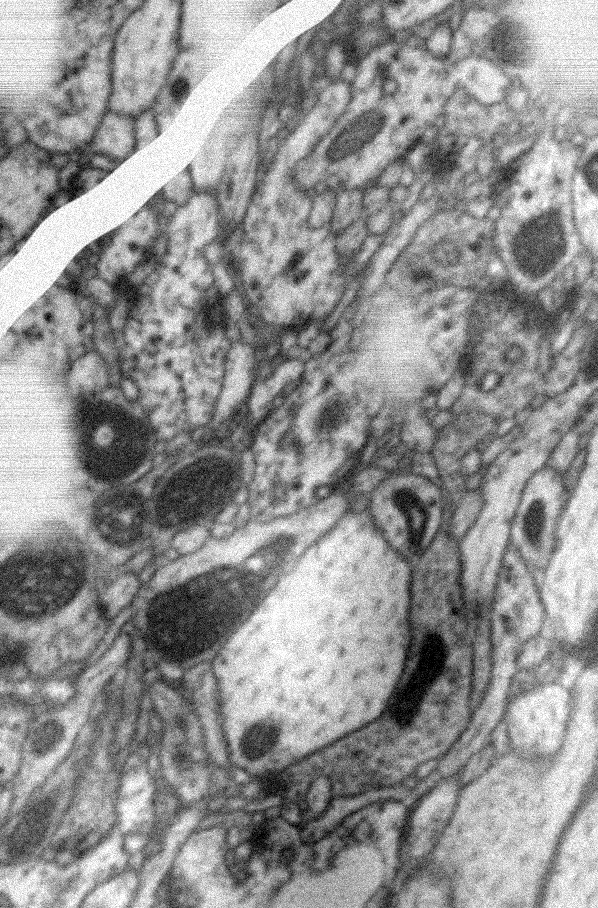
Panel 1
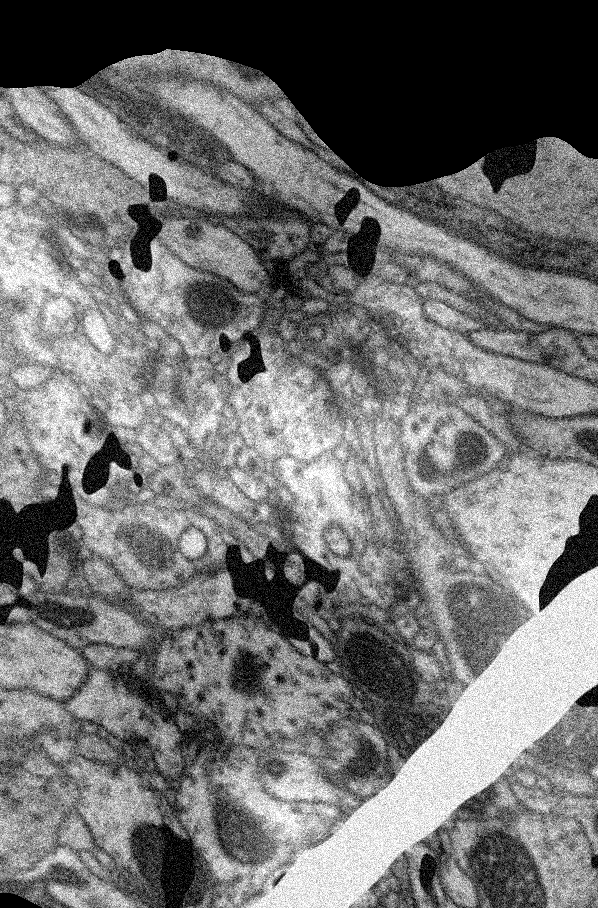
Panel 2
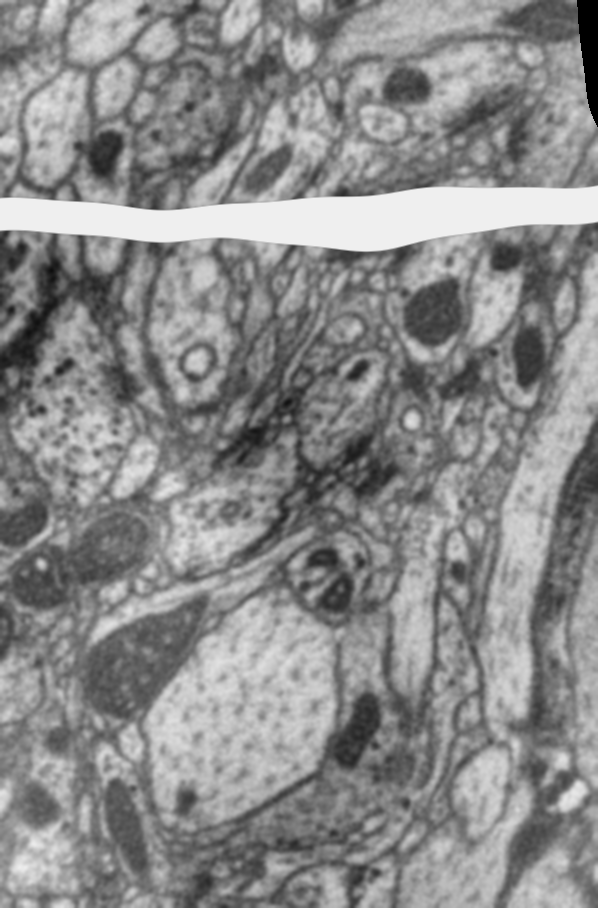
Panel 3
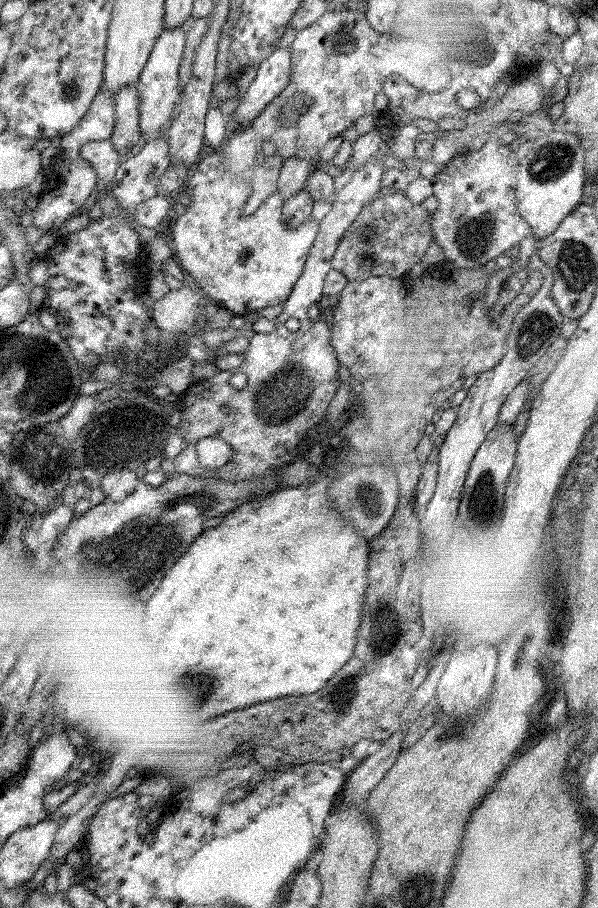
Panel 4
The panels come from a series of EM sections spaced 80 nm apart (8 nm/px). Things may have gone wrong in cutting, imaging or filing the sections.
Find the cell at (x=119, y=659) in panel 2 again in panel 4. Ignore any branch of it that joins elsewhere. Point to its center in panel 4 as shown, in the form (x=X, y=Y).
(x=125, y=137)

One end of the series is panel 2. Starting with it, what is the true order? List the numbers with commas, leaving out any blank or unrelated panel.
2, 3, 1, 4

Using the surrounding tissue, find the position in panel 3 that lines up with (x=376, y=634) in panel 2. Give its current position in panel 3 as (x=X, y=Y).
(x=149, y=543)

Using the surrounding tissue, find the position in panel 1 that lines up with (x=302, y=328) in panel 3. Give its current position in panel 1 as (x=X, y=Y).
(x=390, y=244)

